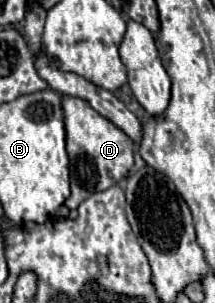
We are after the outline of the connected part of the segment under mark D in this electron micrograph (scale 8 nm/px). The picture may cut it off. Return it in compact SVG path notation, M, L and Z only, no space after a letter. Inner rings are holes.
M61 95L61 109L65 117L65 141L69 155L69 175L71 175L71 195L65 207L77 209L91 193L109 189L119 183L127 171L133 167L133 141L117 127L99 115L91 105L79 97Z

